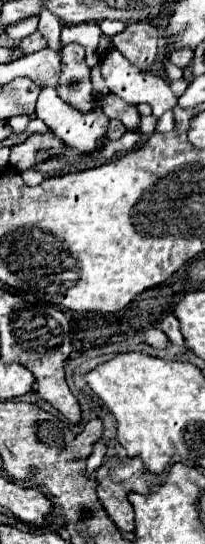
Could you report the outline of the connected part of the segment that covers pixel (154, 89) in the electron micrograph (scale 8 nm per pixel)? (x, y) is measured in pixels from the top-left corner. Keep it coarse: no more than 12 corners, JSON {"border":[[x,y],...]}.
{"border":[[117,49],[101,75],[113,95],[149,103],[159,119],[177,105],[169,81],[143,73]]}

